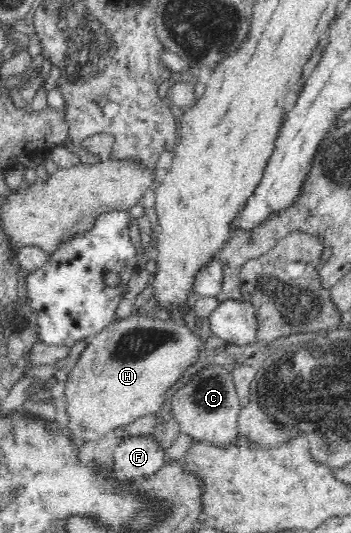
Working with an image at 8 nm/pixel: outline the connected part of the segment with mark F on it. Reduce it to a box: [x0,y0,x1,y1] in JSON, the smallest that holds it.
[114,434,165,485]

